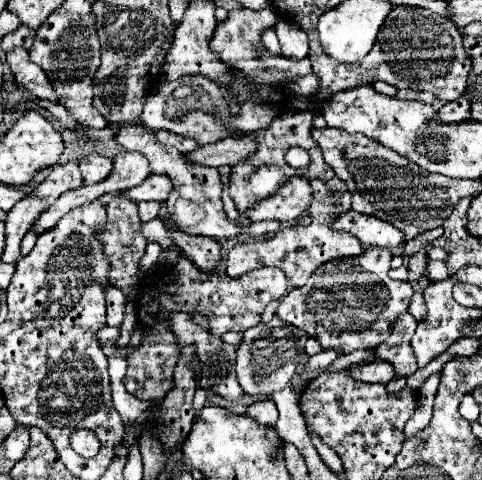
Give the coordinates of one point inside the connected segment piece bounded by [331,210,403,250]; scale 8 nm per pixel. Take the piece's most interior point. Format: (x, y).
(371, 231)

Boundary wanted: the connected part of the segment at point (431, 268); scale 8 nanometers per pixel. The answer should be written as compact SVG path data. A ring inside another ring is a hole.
M428 260L427 270L433 280L445 280L445 278L449 278L445 261Z

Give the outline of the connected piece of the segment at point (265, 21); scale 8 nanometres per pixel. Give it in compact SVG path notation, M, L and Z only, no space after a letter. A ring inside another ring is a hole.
M267 6L265 10L231 10L229 18L225 22L219 22L213 40L211 40L211 50L221 56L223 62L231 64L235 70L239 70L245 78L251 78L255 84L271 84L271 86L283 86L295 78L307 76L311 72L311 62L309 58L303 60L289 60L289 58L279 58L273 56L261 42L261 34L267 28L275 28L279 20L279 12L273 6ZM241 64L253 64L253 66L241 66Z

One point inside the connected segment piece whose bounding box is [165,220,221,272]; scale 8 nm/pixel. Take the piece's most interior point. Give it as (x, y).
(205, 253)

